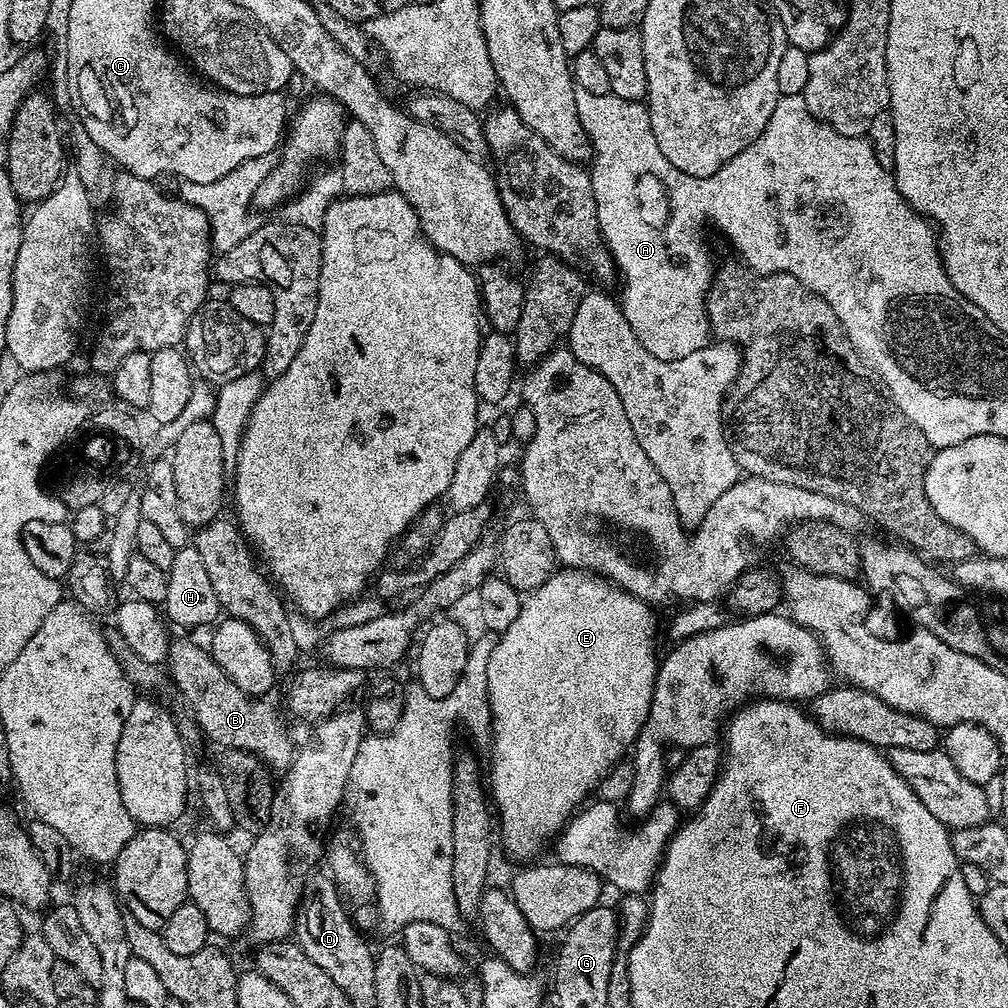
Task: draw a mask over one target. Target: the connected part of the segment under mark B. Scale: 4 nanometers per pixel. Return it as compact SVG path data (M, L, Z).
M173 639L169 646L166 672L176 683L182 699L188 703L191 717L205 737L209 736L221 749L237 748L254 754L263 760L269 769L287 770L294 759L292 736L284 720L271 708L264 698L248 696L214 662L211 651L192 640Z

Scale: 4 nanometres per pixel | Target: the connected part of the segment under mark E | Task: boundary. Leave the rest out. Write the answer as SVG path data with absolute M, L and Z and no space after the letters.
M564 568L553 571L552 575L548 576L540 586L527 593L518 610L518 618L514 618L514 623L505 632L499 633L494 650L490 654L490 662L486 665L486 686L492 711L490 794L494 799L495 811L498 813L499 839L500 836L504 839L504 848L510 855L524 860L520 862L535 861L539 857L536 855L543 850L544 843L547 840L548 843L555 841L577 809L599 789L601 778L620 760L625 759L626 753L636 743L640 727L648 720L658 667L658 655L656 656L655 648L656 616L652 612L655 612L653 605L639 600L637 596L631 596L628 592L623 592L611 580L605 580L590 572L582 572L578 568Z

